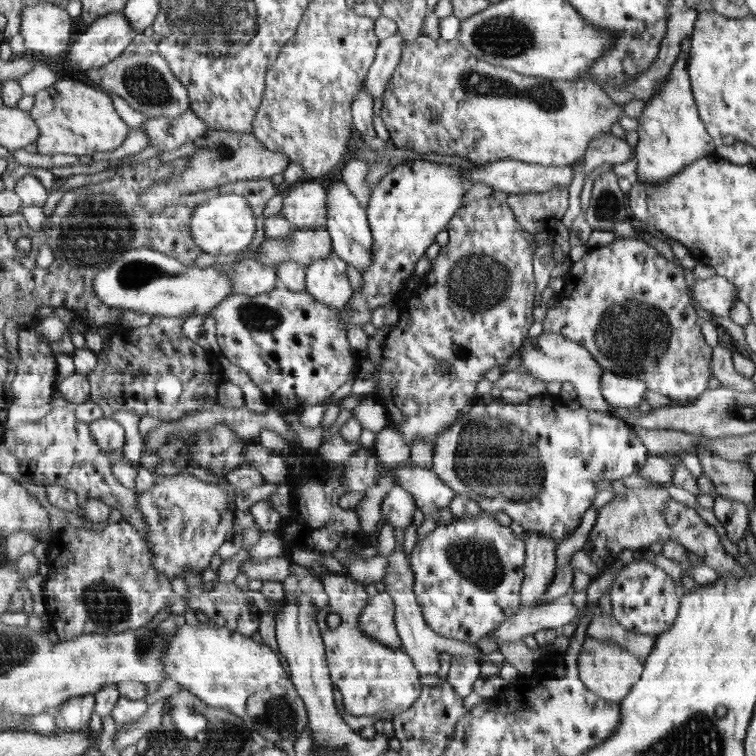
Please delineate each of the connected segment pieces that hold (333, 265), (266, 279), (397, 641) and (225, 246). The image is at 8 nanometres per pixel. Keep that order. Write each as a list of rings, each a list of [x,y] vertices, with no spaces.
[[[331,250],[331,256],[307,268],[307,292],[333,310],[345,310],[355,294],[347,266],[349,264]]]
[[[245,260],[233,266],[233,294],[247,294],[247,296],[259,296],[265,292],[275,290],[275,282],[279,278],[277,270],[265,268],[261,262]]]
[[[387,590],[383,594],[369,598],[369,604],[367,608],[363,608],[363,614],[359,618],[359,628],[369,638],[385,644],[387,648],[401,648],[401,638],[395,626],[395,604]]]
[[[209,194],[209,198],[203,200],[203,204],[199,204],[191,216],[191,236],[195,240],[195,246],[209,256],[229,258],[235,254],[243,254],[243,248],[253,242],[253,232],[257,232],[253,210],[247,198],[237,194]]]

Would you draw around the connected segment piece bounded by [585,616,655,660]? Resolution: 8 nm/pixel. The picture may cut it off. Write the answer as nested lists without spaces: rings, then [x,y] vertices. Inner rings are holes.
[[[613,616],[611,618],[595,618],[593,622],[589,622],[589,626],[585,630],[585,636],[593,638],[593,640],[617,642],[641,660],[645,660],[649,656],[649,652],[655,644],[655,636],[635,634],[635,632],[619,626]]]

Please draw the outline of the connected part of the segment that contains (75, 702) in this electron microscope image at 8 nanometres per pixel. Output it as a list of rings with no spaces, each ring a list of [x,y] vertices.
[[[77,696],[57,710],[59,728],[65,732],[81,732],[89,726],[93,712],[97,712],[97,696]]]

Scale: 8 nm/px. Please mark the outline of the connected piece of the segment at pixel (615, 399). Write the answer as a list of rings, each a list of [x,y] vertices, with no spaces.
[[[607,370],[605,374],[601,374],[599,390],[607,406],[617,406],[617,408],[637,408],[647,394],[647,386],[643,380],[617,376]]]

